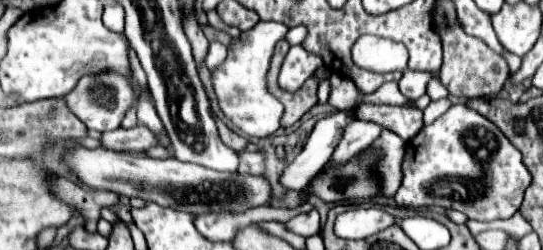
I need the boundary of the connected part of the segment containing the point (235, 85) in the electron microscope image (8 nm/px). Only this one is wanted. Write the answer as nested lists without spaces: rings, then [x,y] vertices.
[[[259,21],[251,31],[241,33],[241,37],[229,49],[225,63],[213,71],[213,87],[219,99],[221,111],[249,137],[263,139],[263,137],[273,135],[281,127],[279,121],[283,115],[283,105],[267,91],[265,77],[269,71],[273,49],[277,41],[283,39],[285,33],[287,33],[285,25]]]

